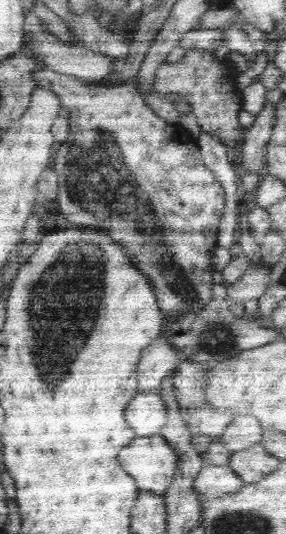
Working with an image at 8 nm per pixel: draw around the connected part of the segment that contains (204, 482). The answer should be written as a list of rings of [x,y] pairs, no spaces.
[[[228,463],[224,465],[206,464],[193,482],[193,487],[199,492],[202,501],[237,492],[243,485],[241,477],[229,467]]]

